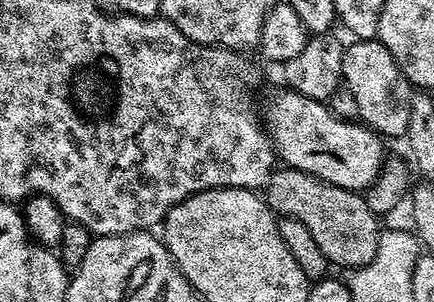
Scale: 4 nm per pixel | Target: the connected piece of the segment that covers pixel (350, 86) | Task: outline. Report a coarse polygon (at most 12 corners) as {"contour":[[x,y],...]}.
{"contour":[[379,39],[343,50],[359,120],[406,137],[413,86]]}

